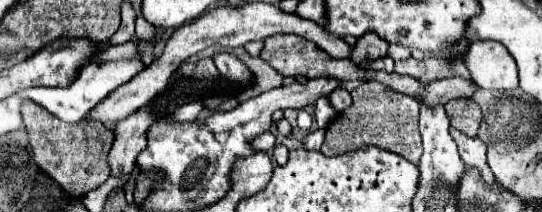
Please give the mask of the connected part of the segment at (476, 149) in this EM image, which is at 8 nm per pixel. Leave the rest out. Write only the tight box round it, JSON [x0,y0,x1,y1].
[451,127,495,183]

